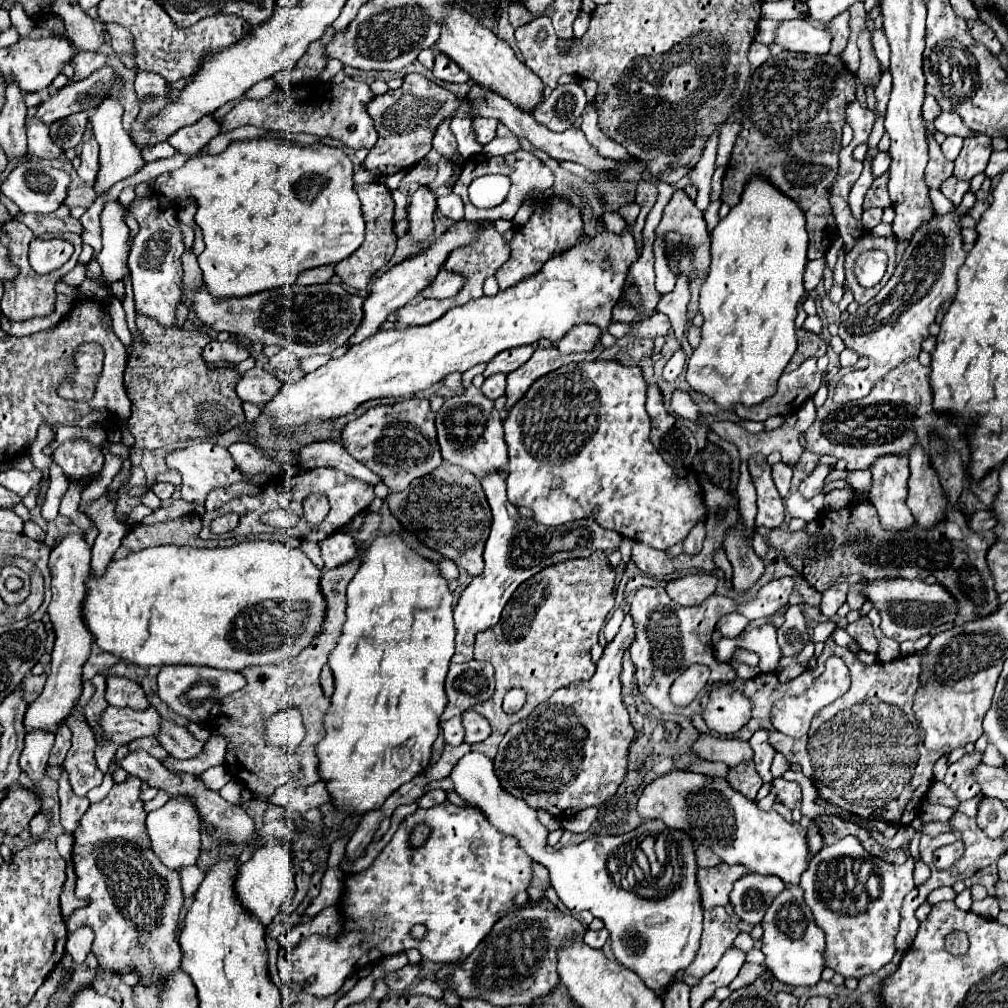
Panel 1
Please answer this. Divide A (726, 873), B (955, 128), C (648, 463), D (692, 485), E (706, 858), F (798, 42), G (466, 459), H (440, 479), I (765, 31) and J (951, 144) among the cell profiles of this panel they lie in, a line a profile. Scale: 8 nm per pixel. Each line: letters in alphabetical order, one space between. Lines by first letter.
A
B
C D
E
F
G
H
I
J

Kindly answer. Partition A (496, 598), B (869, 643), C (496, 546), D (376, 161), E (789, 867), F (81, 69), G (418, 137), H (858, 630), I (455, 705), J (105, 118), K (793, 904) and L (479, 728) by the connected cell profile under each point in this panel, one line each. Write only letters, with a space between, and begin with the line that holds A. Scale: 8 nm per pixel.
A C
B H
D G
E
F
I
J
K
L

